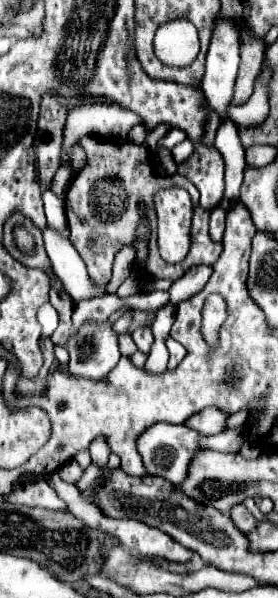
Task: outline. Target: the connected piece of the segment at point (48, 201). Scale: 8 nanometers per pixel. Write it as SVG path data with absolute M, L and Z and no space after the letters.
M47 188L45 192L41 192L41 198L45 202L45 214L47 214L47 224L51 228L57 228L63 236L69 236L69 228L67 228L67 218L65 218L65 208L63 208L63 200L57 198L53 194L51 188Z

